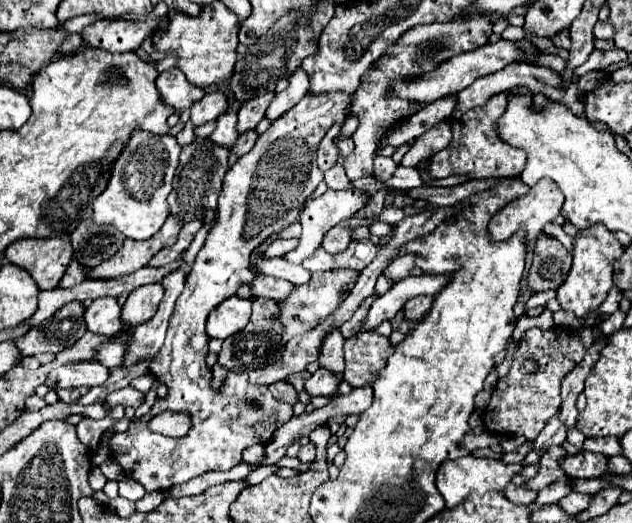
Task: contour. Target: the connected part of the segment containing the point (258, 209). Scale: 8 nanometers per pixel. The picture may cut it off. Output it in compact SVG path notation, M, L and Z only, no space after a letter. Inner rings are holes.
M329 94L329 96L305 96L297 106L293 106L289 112L285 112L281 118L277 118L255 142L253 150L239 156L233 166L229 168L225 180L223 180L223 192L219 196L217 206L217 224L213 232L209 232L205 240L205 248L197 254L197 260L193 264L193 272L189 272L189 280L185 282L185 290L177 298L175 312L169 320L169 330L163 348L157 352L157 356L151 362L151 374L161 378L163 384L169 388L167 398L159 398L153 408L141 416L139 420L131 420L129 428L125 432L113 434L109 440L109 448L115 456L115 460L121 464L127 478L133 478L145 486L147 492L163 492L175 484L183 484L191 480L193 476L199 476L209 470L229 470L235 464L241 462L241 452L253 444L265 444L273 432L291 420L293 406L279 402L271 396L267 388L257 388L247 382L245 372L229 372L227 380L223 382L221 390L215 394L211 390L211 370L205 364L207 358L207 344L209 334L205 330L207 316L211 310L215 310L223 300L235 296L237 288L243 284L251 284L255 274L251 270L251 254L255 248L259 248L273 232L281 232L281 226L287 228L293 222L299 220L299 214L311 196L311 192L317 188L317 184L323 180L323 172L317 168L317 146L325 132L335 124L341 122L345 116L345 106L349 104L349 96L345 94ZM163 410L181 410L191 414L191 430L189 434L181 438L167 438L161 434L155 434L147 428L147 422L151 414L159 414Z

